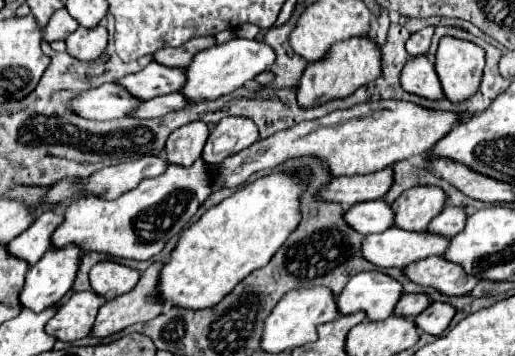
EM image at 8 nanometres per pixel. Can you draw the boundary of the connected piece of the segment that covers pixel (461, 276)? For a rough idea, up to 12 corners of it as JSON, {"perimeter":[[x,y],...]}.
{"perimeter":[[431,256],[405,268],[409,280],[449,296],[469,294],[481,278]]}

